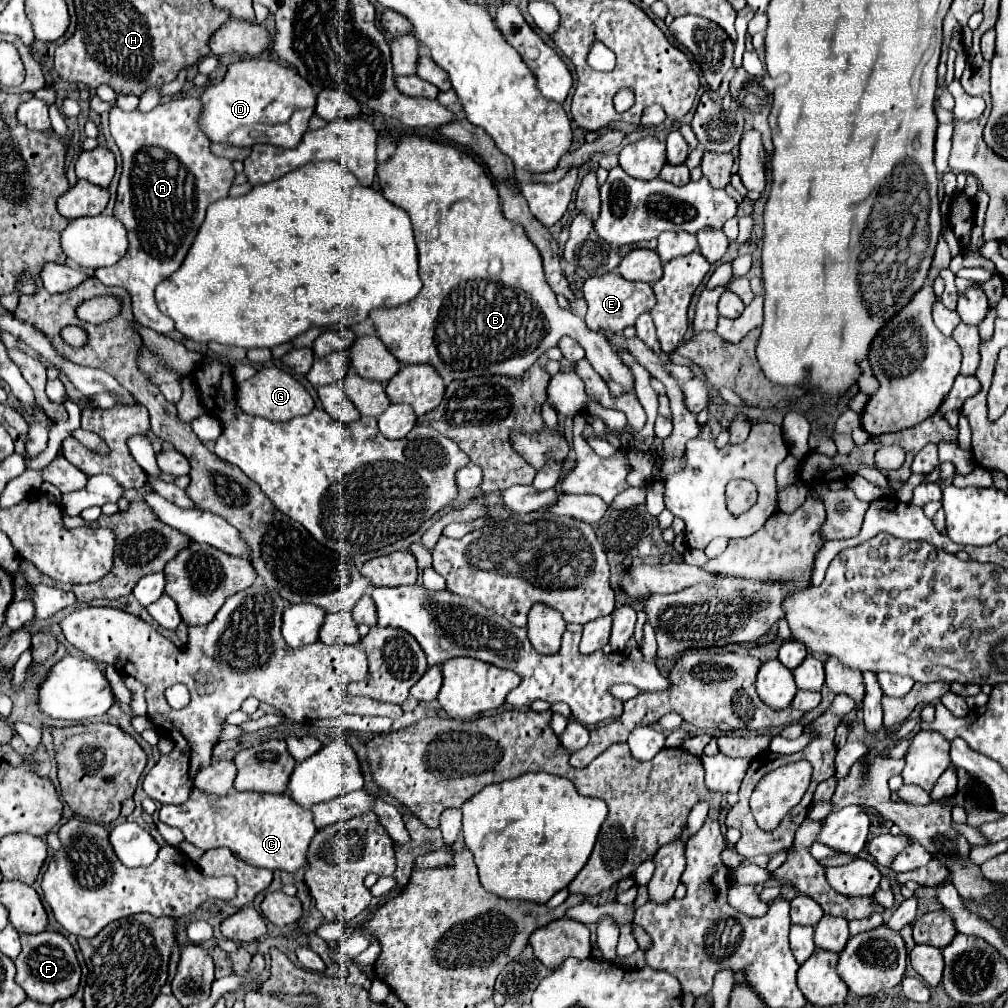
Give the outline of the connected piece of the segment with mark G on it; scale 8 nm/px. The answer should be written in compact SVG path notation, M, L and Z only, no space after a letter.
M261 368L255 372L253 378L237 384L237 406L251 416L261 416L273 422L287 422L295 416L309 414L313 410L313 398L311 394L285 370L281 368Z

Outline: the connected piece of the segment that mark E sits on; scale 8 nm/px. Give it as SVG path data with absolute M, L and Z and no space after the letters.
M609 272L603 276L593 276L585 280L583 284L583 296L587 300L587 326L591 330L603 332L603 334L613 334L613 332L623 332L623 328L633 326L637 316L643 312L649 312L655 306L655 294L649 284L645 282L629 282L621 278L617 272Z

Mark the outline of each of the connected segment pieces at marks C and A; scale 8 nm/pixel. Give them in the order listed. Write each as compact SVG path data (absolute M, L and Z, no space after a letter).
M231 788L231 794L217 796L217 794L203 794L203 790L191 790L187 802L179 806L163 806L159 812L159 820L167 826L175 826L185 834L185 840L195 844L201 850L211 850L219 846L227 846L237 858L251 866L261 866L269 870L285 870L297 872L301 866L307 864L307 848L311 838L315 836L317 828L313 824L311 810L299 806L287 794L263 794L263 792L237 792Z
M179 98L171 100L169 104L159 104L151 112L143 114L139 110L125 112L121 108L113 108L109 112L109 130L119 146L121 158L123 158L123 172L119 180L119 192L117 192L117 202L115 202L115 218L123 222L129 238L129 250L127 254L111 268L97 268L95 276L105 284L105 286L123 286L131 298L133 298L133 314L135 320L151 328L159 334L167 334L173 330L173 320L163 316L157 308L155 302L155 286L169 278L185 260L201 222L205 220L205 210L209 204L221 200L227 196L235 170L227 158L219 158L211 154L209 150L209 140L205 134L199 132L199 108L201 102L199 98Z

